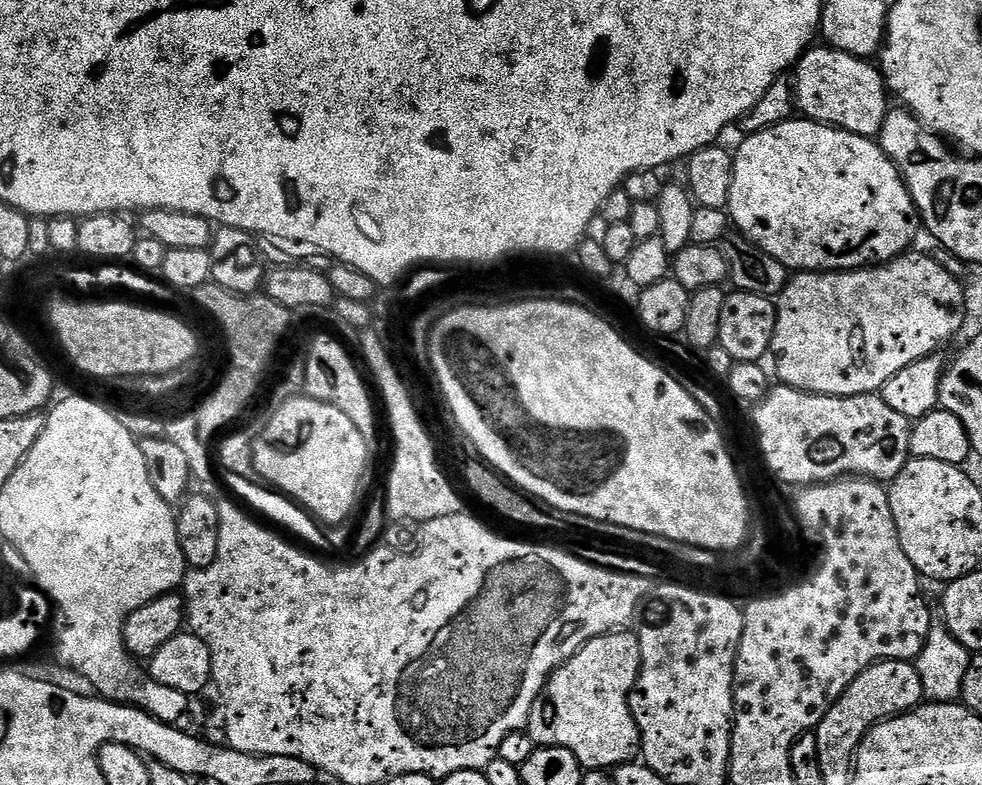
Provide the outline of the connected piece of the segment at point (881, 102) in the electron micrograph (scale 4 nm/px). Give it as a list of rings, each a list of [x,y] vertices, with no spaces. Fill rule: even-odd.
[[[831,46],[816,47],[809,47],[794,65],[795,107],[819,124],[830,124],[859,136],[879,137],[882,122],[890,111],[890,93],[879,67],[863,56],[851,56]]]

